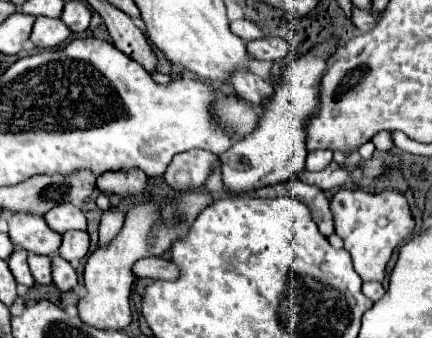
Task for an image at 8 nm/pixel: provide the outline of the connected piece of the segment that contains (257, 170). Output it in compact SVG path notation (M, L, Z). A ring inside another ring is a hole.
M330 38L324 44L314 46L304 56L296 58L282 74L280 84L274 88L274 94L262 104L262 116L258 126L242 140L238 140L230 150L226 150L222 160L222 178L228 190L244 192L256 190L262 186L278 184L288 180L292 174L304 170L306 164L306 126L316 116L320 108L320 80L322 72L328 66L328 58L338 46L338 38Z

